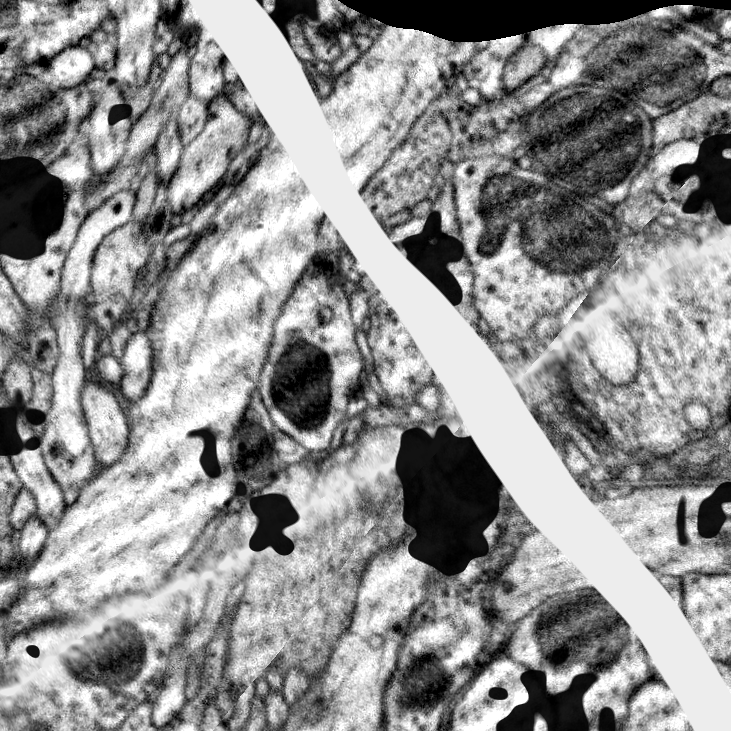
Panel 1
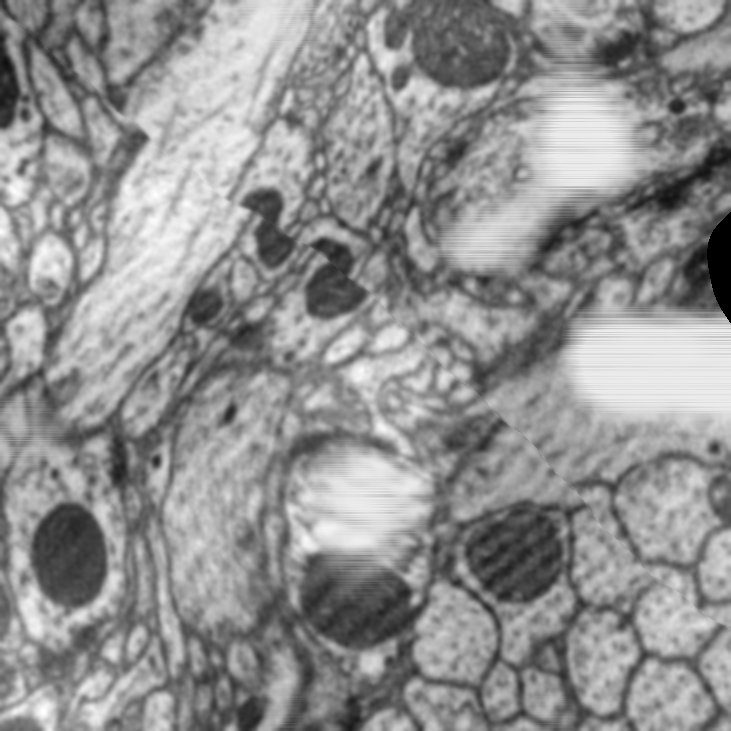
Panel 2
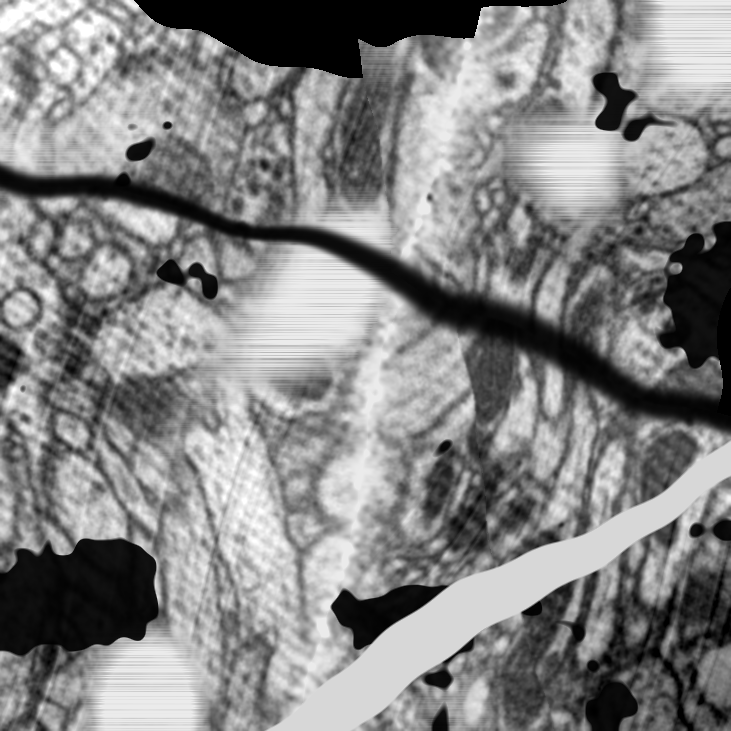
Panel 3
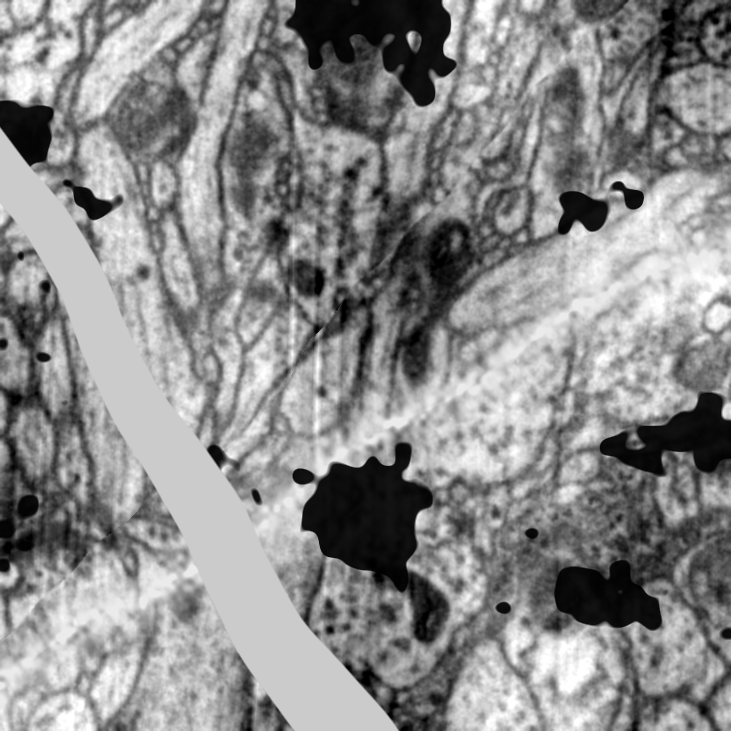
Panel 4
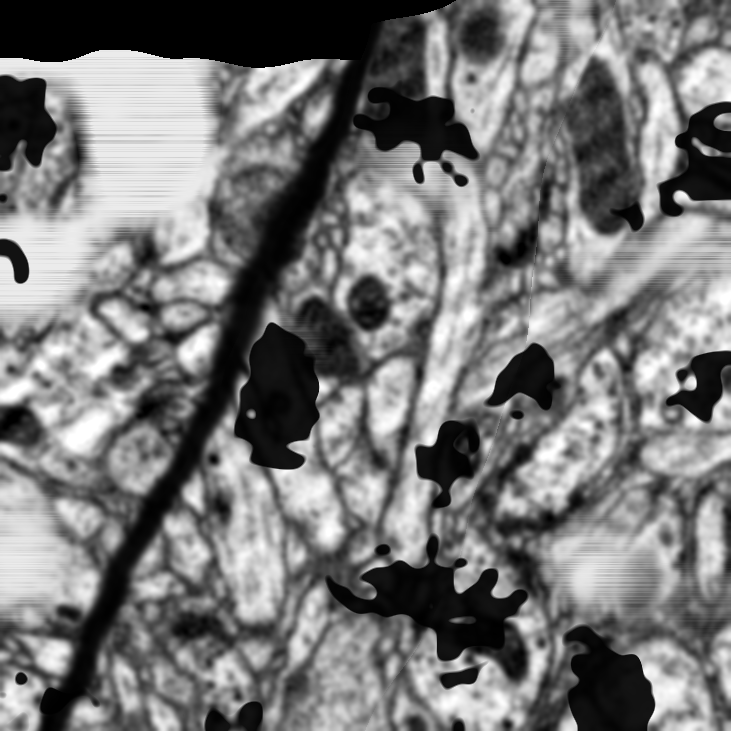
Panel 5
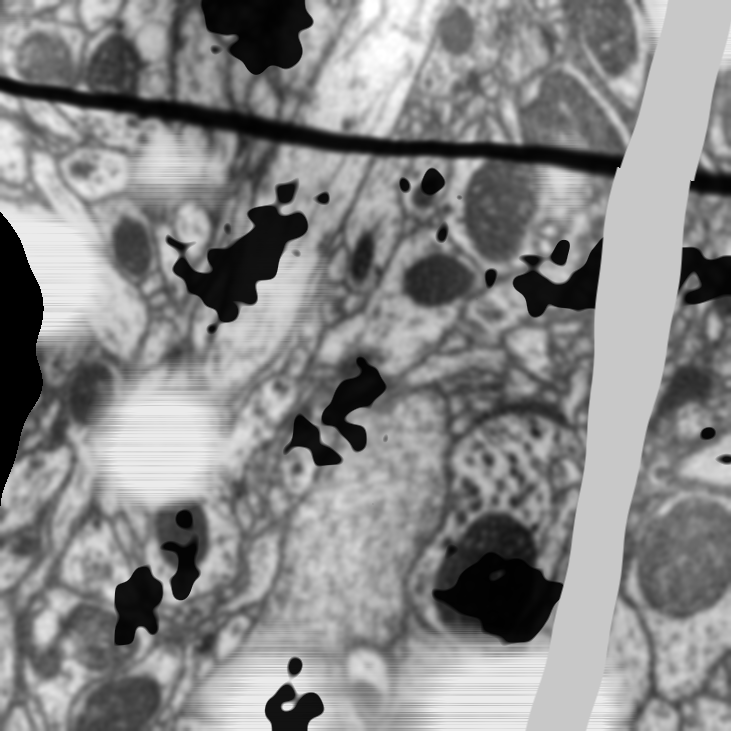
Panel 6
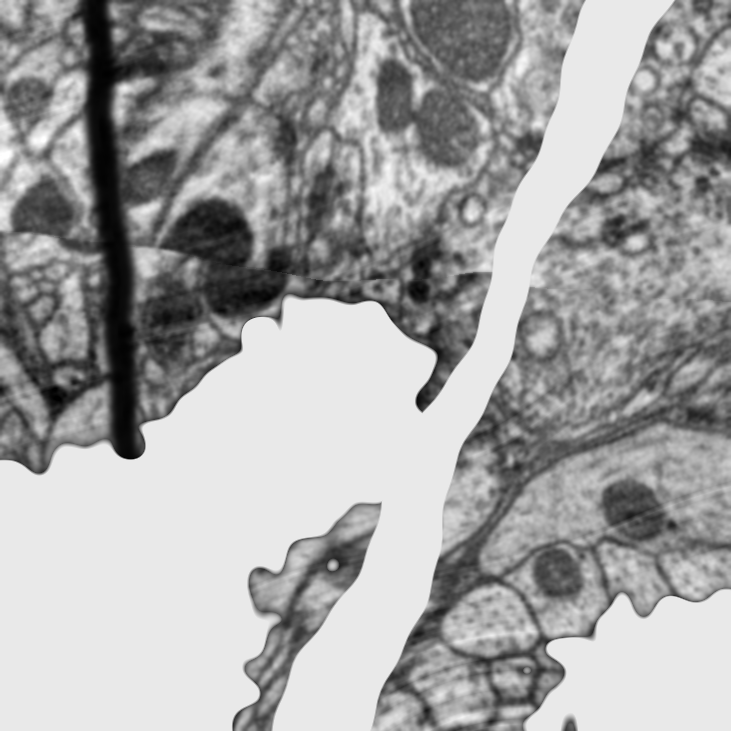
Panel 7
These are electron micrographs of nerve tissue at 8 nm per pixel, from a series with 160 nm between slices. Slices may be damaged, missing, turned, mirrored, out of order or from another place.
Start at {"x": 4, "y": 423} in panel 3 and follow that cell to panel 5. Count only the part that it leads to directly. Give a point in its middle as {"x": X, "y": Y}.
{"x": 80, "y": 518}

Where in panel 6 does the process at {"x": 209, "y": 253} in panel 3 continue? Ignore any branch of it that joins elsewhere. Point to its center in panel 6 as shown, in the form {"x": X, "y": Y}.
{"x": 265, "y": 105}

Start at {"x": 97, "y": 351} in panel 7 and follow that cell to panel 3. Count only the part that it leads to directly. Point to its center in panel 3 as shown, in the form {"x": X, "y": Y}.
{"x": 108, "y": 271}

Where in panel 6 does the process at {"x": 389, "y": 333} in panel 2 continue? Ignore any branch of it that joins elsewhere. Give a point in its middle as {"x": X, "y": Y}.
{"x": 536, "y": 358}

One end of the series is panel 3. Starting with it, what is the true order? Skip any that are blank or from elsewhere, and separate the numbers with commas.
3, 5, 4, 6, 2, 1, 7

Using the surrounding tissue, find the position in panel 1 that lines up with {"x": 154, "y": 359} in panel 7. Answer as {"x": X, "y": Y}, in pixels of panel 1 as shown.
{"x": 232, "y": 465}

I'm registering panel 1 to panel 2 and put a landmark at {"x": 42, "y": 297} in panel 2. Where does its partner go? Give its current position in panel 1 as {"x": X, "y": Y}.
{"x": 86, "y": 430}

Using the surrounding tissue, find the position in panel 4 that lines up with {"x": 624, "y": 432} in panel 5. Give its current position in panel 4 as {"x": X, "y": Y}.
{"x": 561, "y": 409}

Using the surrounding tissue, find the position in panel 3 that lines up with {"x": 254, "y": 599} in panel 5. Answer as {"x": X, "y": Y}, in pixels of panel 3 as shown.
{"x": 187, "y": 584}

